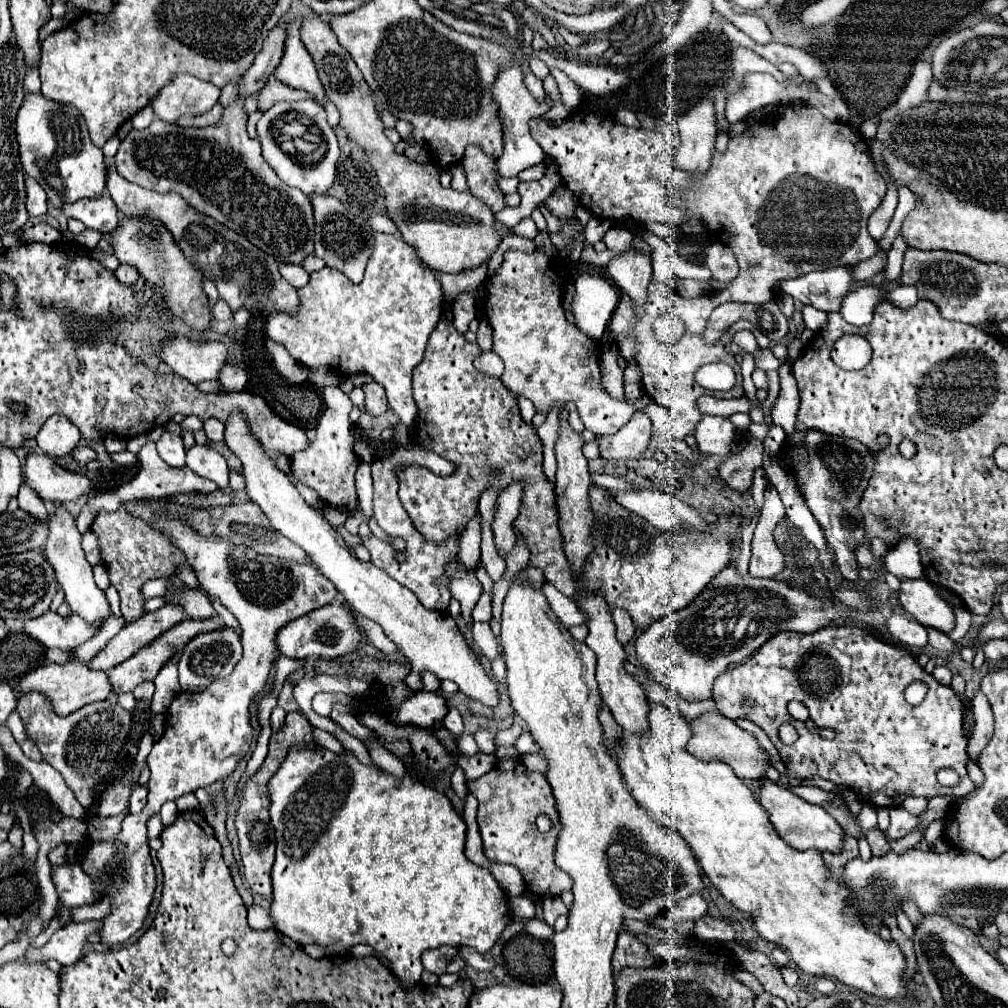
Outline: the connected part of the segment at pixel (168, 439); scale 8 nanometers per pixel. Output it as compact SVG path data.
M164 432L160 436L160 440L156 442L158 446L158 454L160 458L172 466L172 468L182 468L184 466L184 444L182 444L182 438L176 436L174 432Z

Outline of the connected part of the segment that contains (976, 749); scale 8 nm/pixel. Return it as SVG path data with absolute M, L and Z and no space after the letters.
M976 692L972 700L972 714L974 714L974 732L968 742L968 756L976 762L978 754L984 750L984 746L990 742L994 732L994 716L988 698L982 692Z

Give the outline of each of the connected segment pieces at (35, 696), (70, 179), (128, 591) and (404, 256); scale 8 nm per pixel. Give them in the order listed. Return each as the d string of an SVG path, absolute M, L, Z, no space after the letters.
M26 692L18 698L18 704L16 704L16 712L20 714L22 722L24 722L24 728L26 728L26 734L28 738L38 746L38 750L42 752L44 756L44 762L48 762L50 766L54 766L64 782L68 784L68 788L74 792L74 796L78 798L78 802L84 806L84 808L90 808L100 792L100 784L106 782L106 780L112 780L112 772L116 768L116 760L118 760L118 754L130 734L130 728L132 728L132 712L124 710L120 704L116 706L114 700L102 700L102 702L92 702L68 716L58 716L54 710L52 710L52 702L48 700L46 694L42 692Z
M26 92L20 110L16 112L16 140L20 146L20 162L26 176L32 176L48 194L48 200L60 208L64 202L80 200L86 194L100 194L106 186L106 164L104 154L100 148L96 148L90 138L84 124L82 114L78 108L52 102L44 98L40 92Z
M122 506L116 512L100 510L92 528L90 528L100 544L100 554L106 572L110 574L112 586L120 594L120 610L126 622L134 622L144 614L146 598L142 596L144 582L152 578L164 578L174 576L178 572L180 564L186 564L184 552L172 542L170 536L158 532L150 524L134 524L134 516Z
M374 232L374 238L374 254L360 284L348 282L336 270L312 272L310 282L298 290L300 312L294 316L274 312L267 318L266 332L308 368L330 364L346 378L358 372L372 374L386 390L396 416L412 426L416 420L412 370L424 360L428 338L442 316L444 292L434 270L422 266L416 250L398 234Z

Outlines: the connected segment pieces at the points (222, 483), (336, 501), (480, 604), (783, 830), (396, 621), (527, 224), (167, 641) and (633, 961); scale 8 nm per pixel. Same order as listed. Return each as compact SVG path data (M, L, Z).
M194 446L186 452L186 466L198 476L212 480L220 490L228 488L228 466L226 460L210 446Z
M326 386L324 392L324 404L326 410L318 420L316 426L316 440L304 450L292 454L292 476L298 478L302 484L314 488L324 502L330 506L344 506L346 510L358 510L358 498L356 498L356 486L354 486L354 472L358 468L358 458L352 450L352 434L350 434L350 420L348 414L352 410L352 402L348 394L344 394L336 386Z
M480 568L478 570L478 580L480 580L480 584L482 584L482 588L484 588L484 594L480 596L480 600L476 602L476 606L474 606L474 610L472 610L472 620L476 622L490 622L490 618L492 618L492 586L494 586L494 582L490 580L490 578L486 578L484 576L486 572Z
M764 782L760 790L760 804L770 814L770 822L778 830L778 834L788 842L792 848L798 850L818 850L818 852L842 852L844 850L844 830L838 826L838 822L824 812L824 808L810 804L790 792L788 788L776 784L776 782Z
M234 414L230 424L226 424L226 444L244 466L246 492L250 500L264 510L272 526L286 538L290 538L294 544L298 544L308 554L308 558L318 566L318 570L338 588L338 592L346 598L346 602L362 616L380 624L384 634L410 660L412 671L405 679L408 687L414 692L421 691L423 684L420 675L428 670L440 680L456 682L460 692L464 692L472 700L478 700L486 706L498 704L498 684L486 676L484 668L478 662L478 656L466 644L452 616L426 610L418 602L414 592L400 586L384 570L376 568L372 562L364 564L362 560L354 558L344 538L304 502L304 498L290 482L290 478L284 472L280 472L274 466L274 460L270 460L264 454L260 442L250 434L242 414Z
M524 218L518 226L514 226L512 228L518 236L524 236L524 238L534 238L536 234L538 234L538 228L536 228L536 224L534 224L534 220L532 218Z
M190 618L182 620L180 624L176 624L176 626L170 628L168 632L164 632L160 638L156 638L150 646L138 650L134 656L130 656L128 660L124 660L122 664L114 666L114 668L108 672L108 678L110 678L110 684L112 684L114 692L116 692L116 694L130 692L130 690L134 690L134 688L138 686L138 682L142 682L142 678L156 678L156 674L158 674L158 670L162 668L162 664L164 664L174 652L182 650L182 646L184 646L190 638L194 638L194 634L202 634L202 632L206 632L206 630L216 630L218 626L222 626L222 624L220 624L220 622L214 622L214 620L190 620Z
M618 932L618 942L616 942L616 950L612 956L612 968L614 972L618 972L624 966L652 966L654 960L648 956L646 946L642 942L638 942L630 932Z

